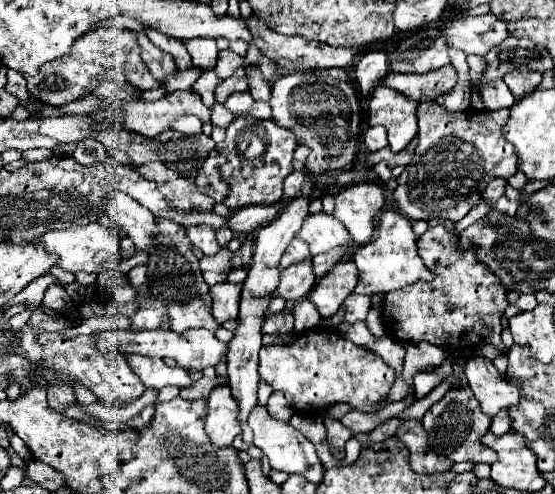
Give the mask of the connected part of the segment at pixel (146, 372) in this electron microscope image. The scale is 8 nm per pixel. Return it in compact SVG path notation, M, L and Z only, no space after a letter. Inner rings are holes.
M130 355L128 357L130 367L134 373L142 379L146 387L162 389L166 385L176 385L176 387L190 387L192 381L182 367L168 367L160 357L142 357L142 355Z

